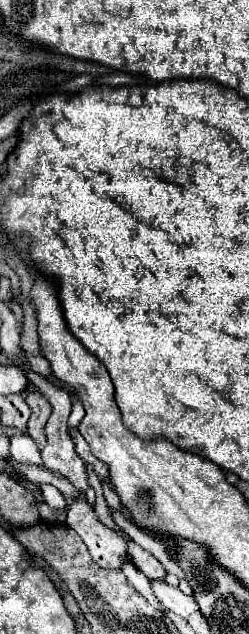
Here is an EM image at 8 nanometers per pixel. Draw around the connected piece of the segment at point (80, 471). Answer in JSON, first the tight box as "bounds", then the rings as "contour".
{"bounds":[22,365,88,491],"contour":[[[22,365],[22,371],[24,371],[24,375],[30,379],[30,383],[32,383],[32,385],[50,401],[50,405],[52,405],[52,415],[50,415],[50,419],[48,419],[48,423],[46,423],[48,445],[42,449],[42,461],[44,461],[46,469],[58,471],[58,473],[66,475],[74,487],[78,487],[80,491],[86,491],[86,487],[88,487],[86,465],[84,465],[84,461],[76,455],[74,443],[72,443],[70,433],[68,433],[68,415],[70,415],[70,397],[68,397],[68,393],[66,393],[64,389],[52,385],[44,375],[32,371],[32,369],[28,369],[28,367],[24,367],[24,365]]]}

